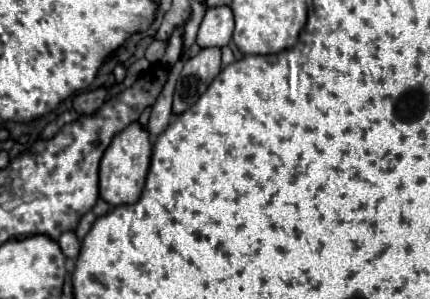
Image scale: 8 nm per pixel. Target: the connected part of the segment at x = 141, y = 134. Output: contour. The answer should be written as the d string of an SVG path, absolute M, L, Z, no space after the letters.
M131 123L125 131L113 137L113 143L107 147L101 159L99 197L113 207L135 203L145 185L149 163L151 163L151 137L145 127L141 127L139 123Z

